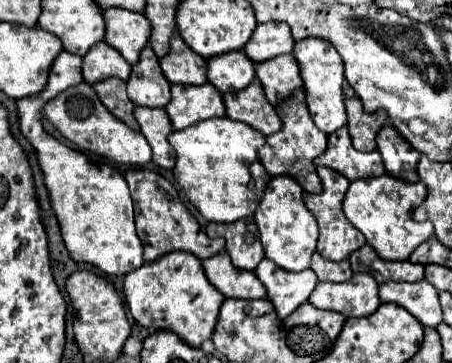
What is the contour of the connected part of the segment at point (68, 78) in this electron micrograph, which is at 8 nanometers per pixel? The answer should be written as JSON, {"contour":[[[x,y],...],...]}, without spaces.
{"contour":[[[63,50],[53,62],[45,90],[41,94],[17,100],[19,126],[25,138],[37,150],[39,164],[45,174],[49,198],[51,198],[51,204],[59,220],[61,234],[63,234],[63,240],[71,258],[75,262],[95,264],[107,274],[123,276],[145,264],[143,242],[139,240],[137,230],[135,230],[133,202],[131,202],[131,194],[129,194],[123,174],[111,168],[109,164],[103,164],[103,168],[99,168],[97,164],[89,162],[83,152],[65,146],[63,142],[47,134],[41,124],[45,102],[49,102],[51,98],[61,94],[65,88],[79,84],[79,82],[83,82],[81,56],[69,54]]]}

